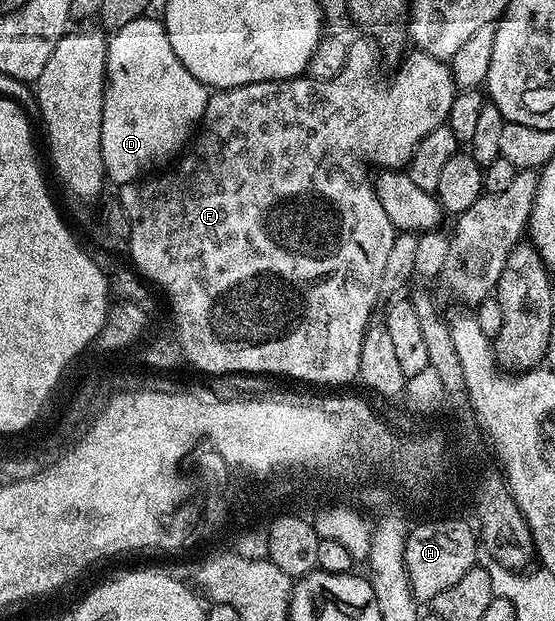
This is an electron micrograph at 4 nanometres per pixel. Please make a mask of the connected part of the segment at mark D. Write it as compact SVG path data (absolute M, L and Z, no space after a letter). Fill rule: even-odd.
M143 17L116 28L107 38L106 79L103 93L103 121L100 125L105 178L114 185L133 183L153 172L157 163L170 159L195 134L206 108L208 88L176 57L166 28L157 19Z

